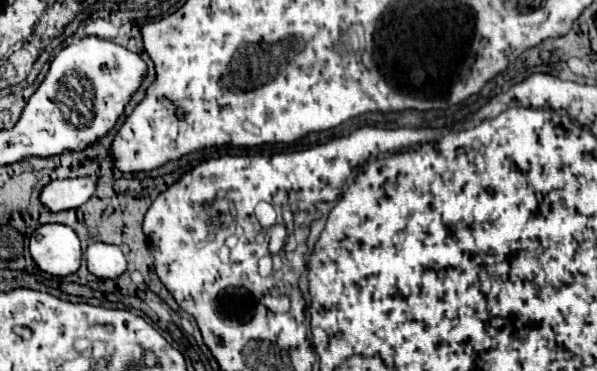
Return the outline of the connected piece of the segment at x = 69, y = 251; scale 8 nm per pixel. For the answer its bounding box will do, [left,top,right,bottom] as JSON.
[30,224,82,276]

